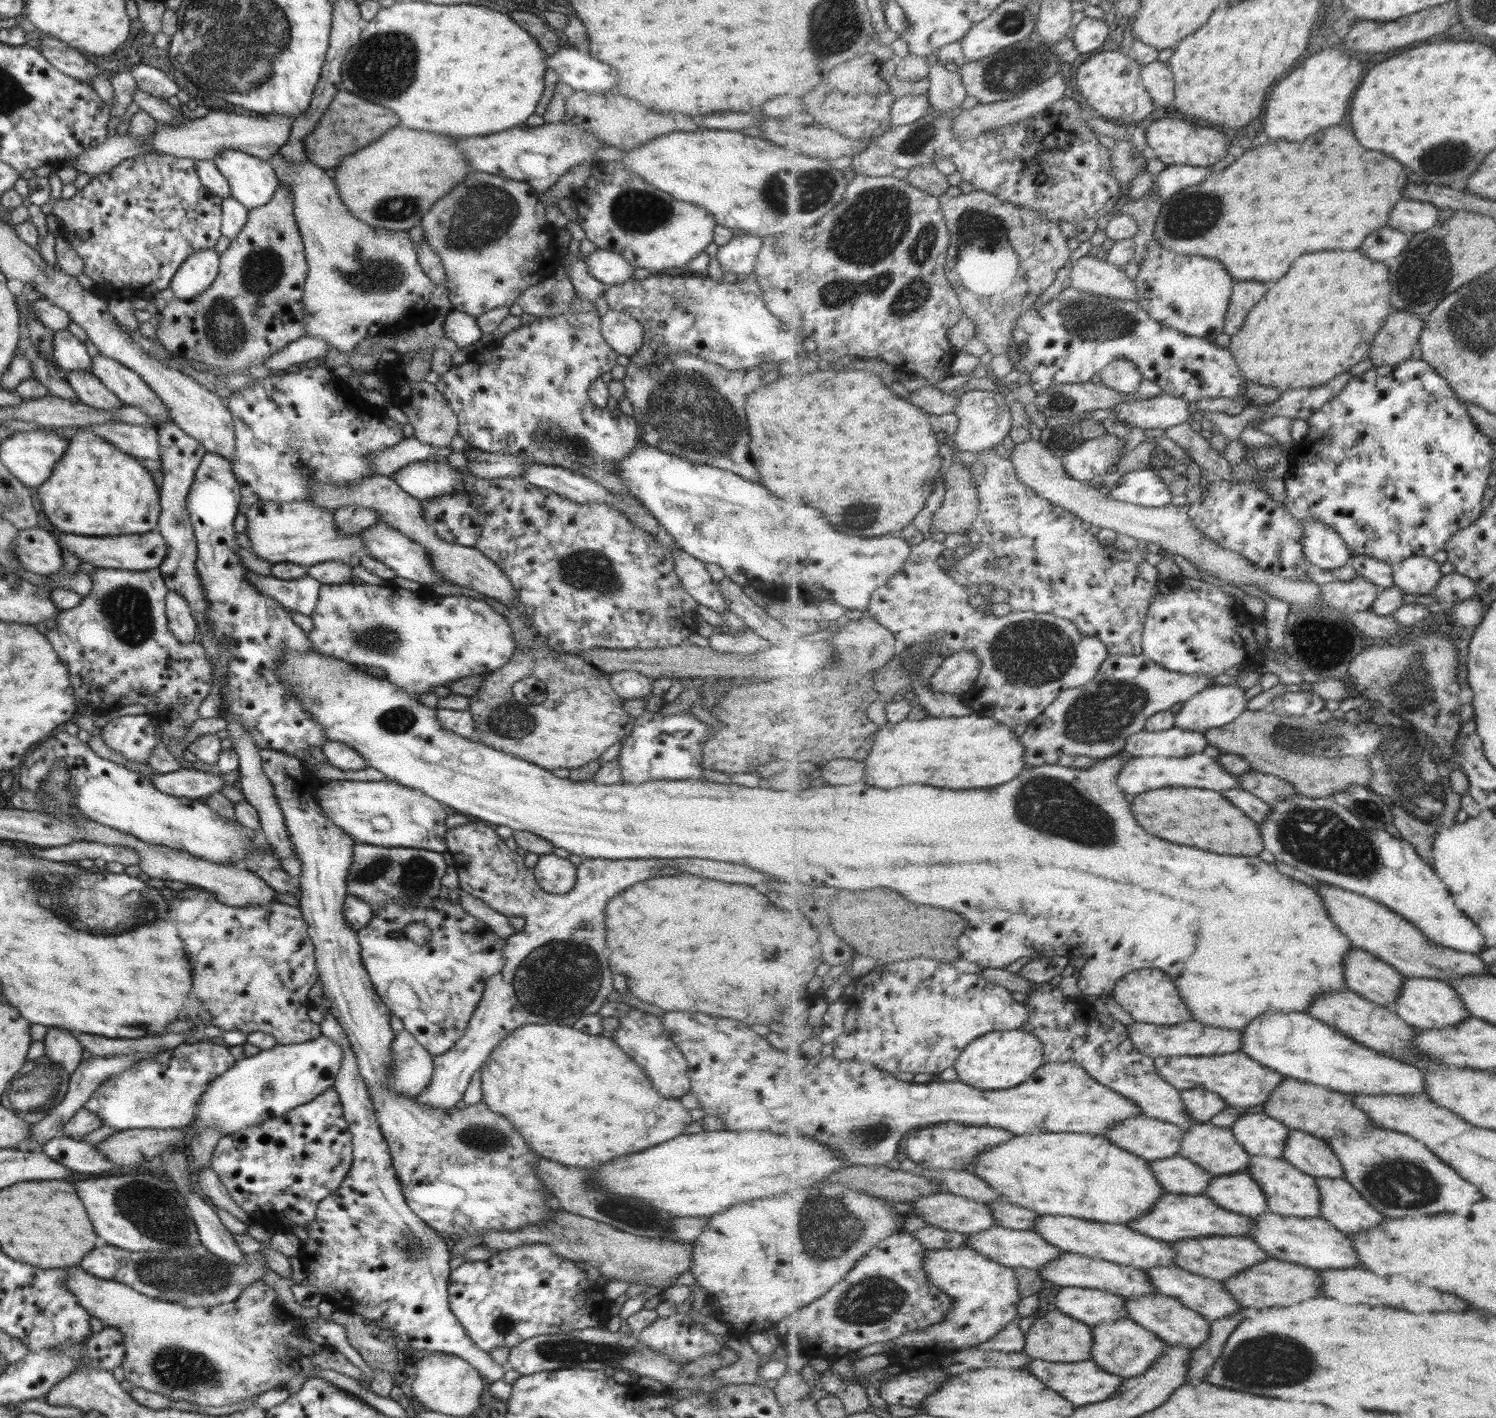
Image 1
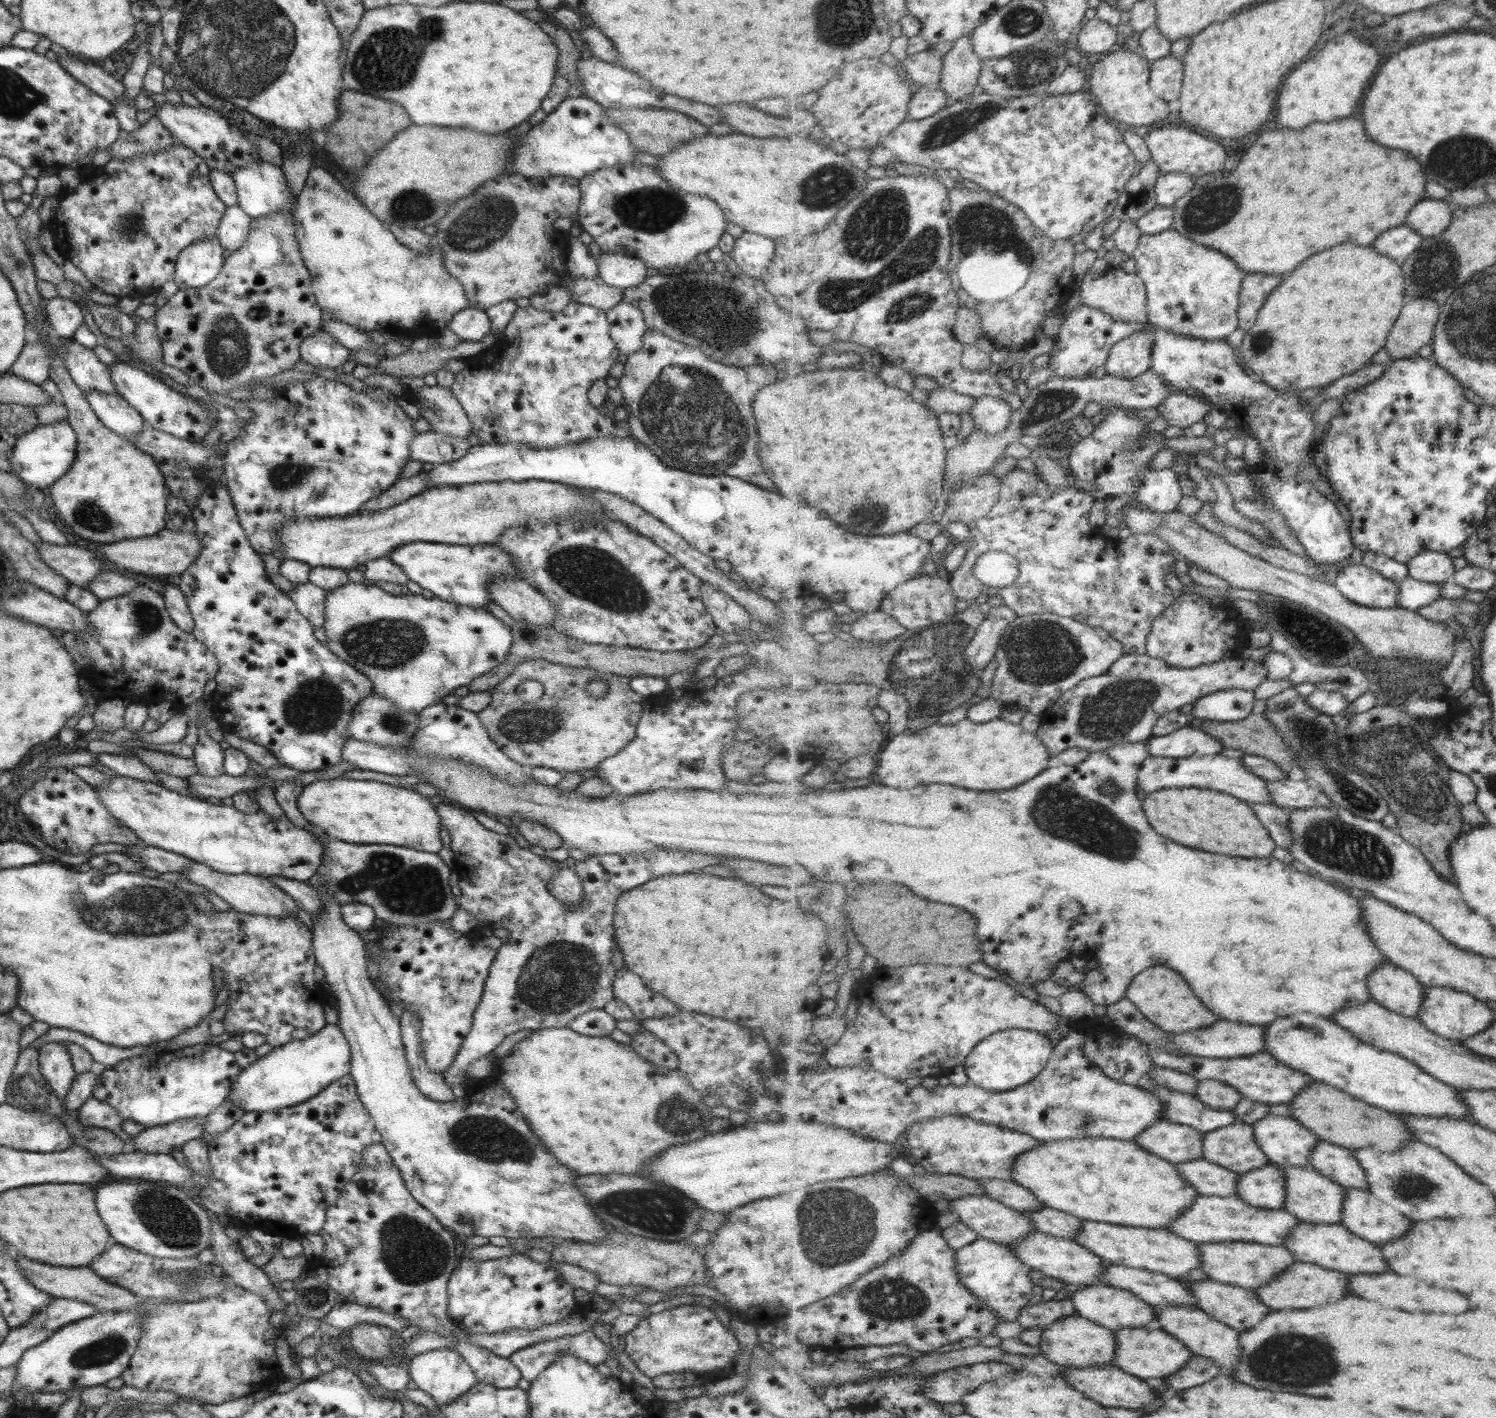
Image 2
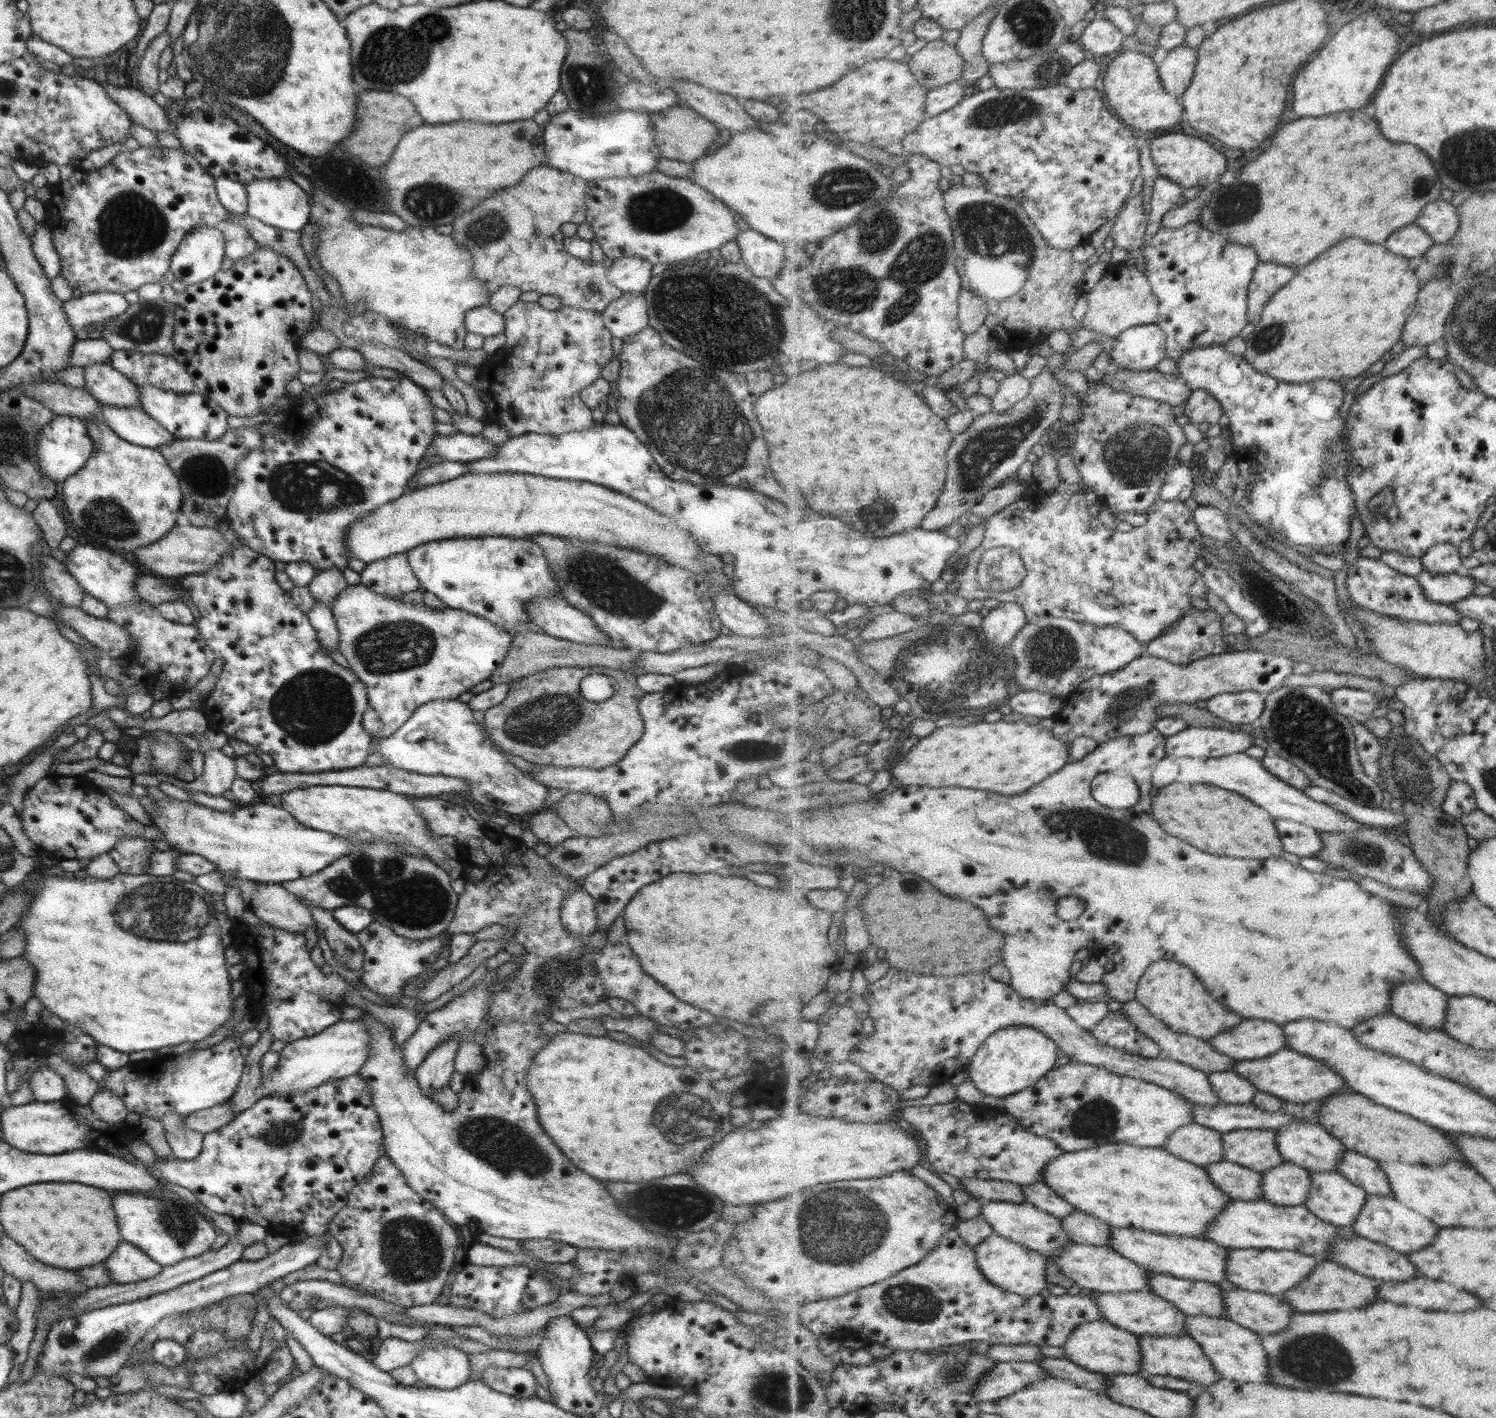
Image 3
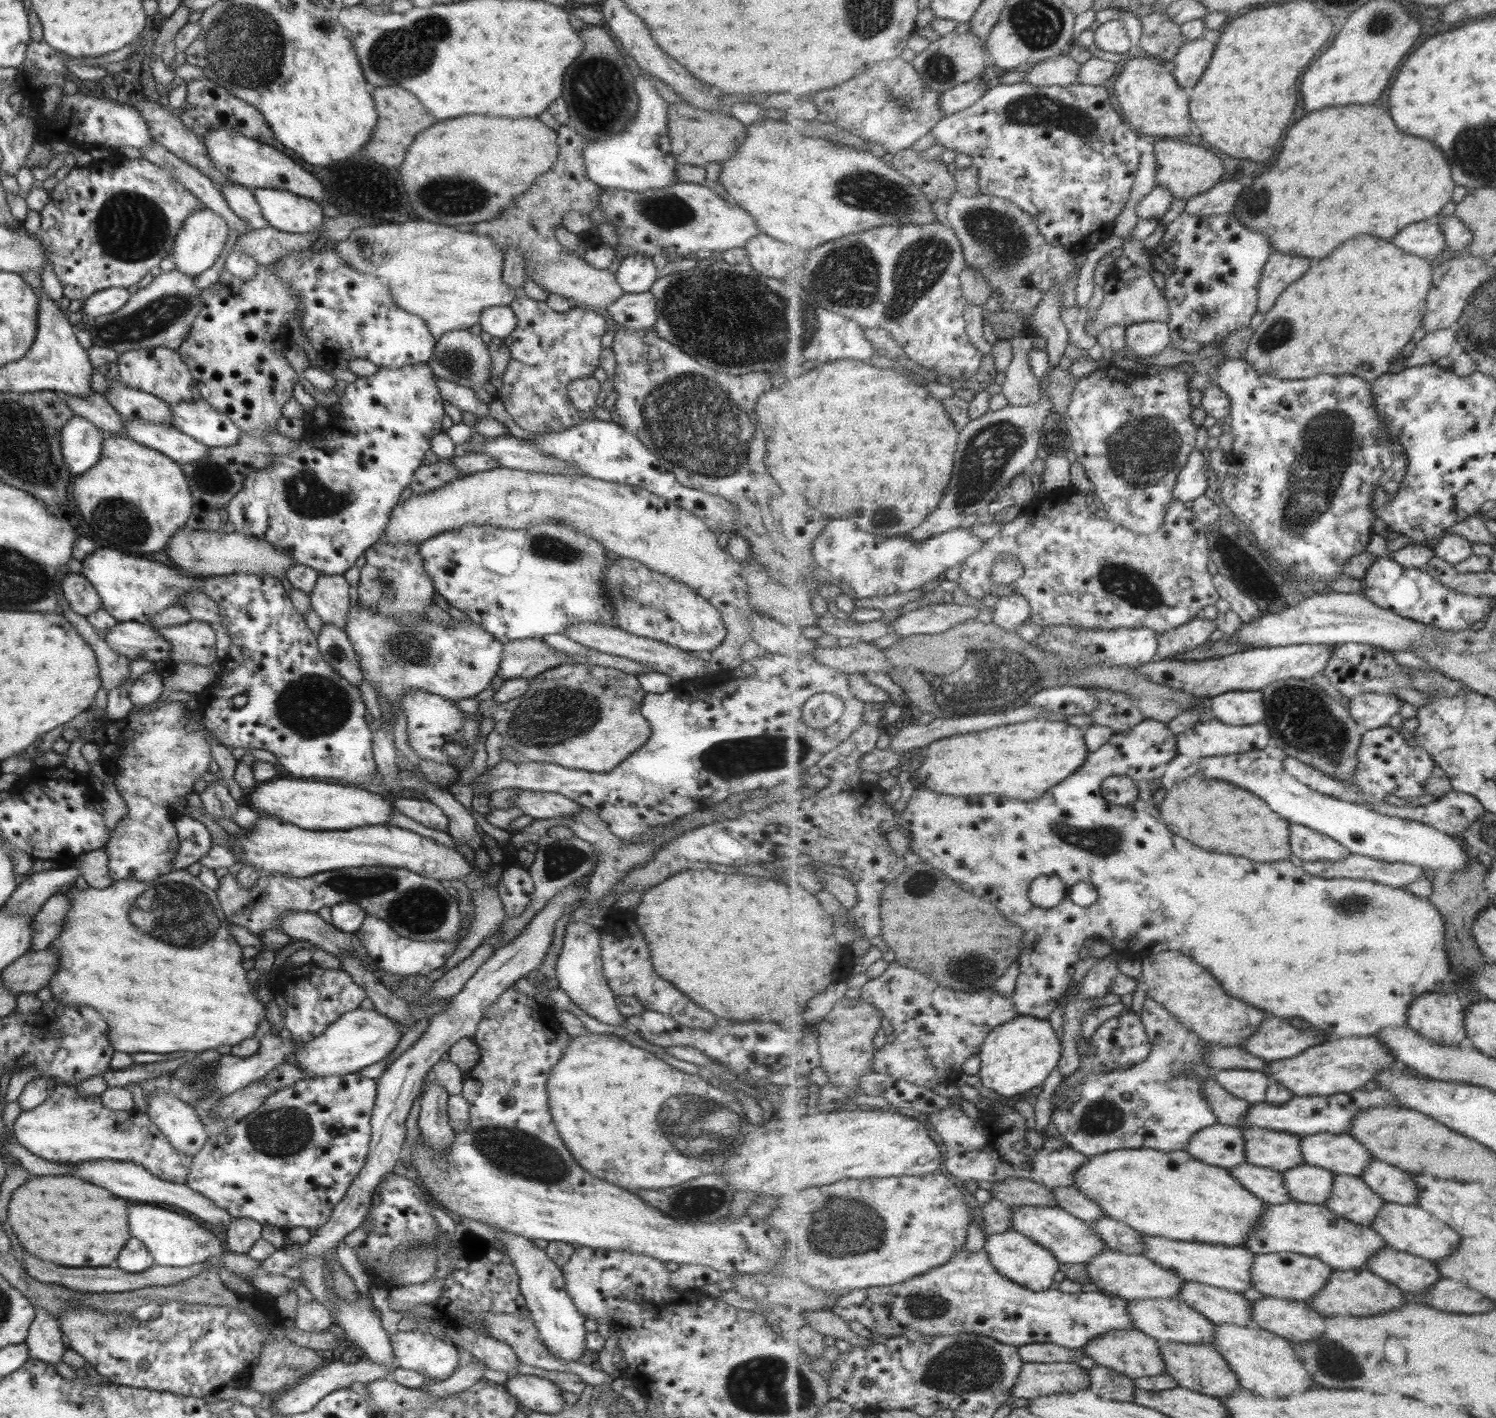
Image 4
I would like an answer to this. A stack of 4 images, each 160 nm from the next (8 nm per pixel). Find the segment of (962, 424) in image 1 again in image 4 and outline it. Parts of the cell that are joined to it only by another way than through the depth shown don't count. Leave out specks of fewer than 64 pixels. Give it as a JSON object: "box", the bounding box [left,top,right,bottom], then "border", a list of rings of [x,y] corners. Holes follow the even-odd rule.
{"box":[1000,333,1041,406],"border":[[[1035,333],[1030,338],[1014,338],[1013,364],[1004,372],[1004,380],[1000,386],[1000,392],[1007,398],[1010,406],[1034,405],[1041,399],[1039,378],[1031,370],[1029,360],[1033,350]]]}

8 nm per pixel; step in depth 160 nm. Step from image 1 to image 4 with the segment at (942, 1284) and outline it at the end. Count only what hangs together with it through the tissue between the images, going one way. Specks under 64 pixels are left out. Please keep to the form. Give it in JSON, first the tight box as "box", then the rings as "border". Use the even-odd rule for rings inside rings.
{"box":[983,1230,1061,1291],"border":[[[1015,1230],[987,1236],[983,1249],[990,1256],[993,1266],[996,1266],[1003,1276],[1035,1291],[1047,1290],[1053,1286],[1055,1274],[1059,1272],[1061,1264],[1047,1248],[1039,1245],[1036,1240],[1031,1240],[1026,1234]]]}

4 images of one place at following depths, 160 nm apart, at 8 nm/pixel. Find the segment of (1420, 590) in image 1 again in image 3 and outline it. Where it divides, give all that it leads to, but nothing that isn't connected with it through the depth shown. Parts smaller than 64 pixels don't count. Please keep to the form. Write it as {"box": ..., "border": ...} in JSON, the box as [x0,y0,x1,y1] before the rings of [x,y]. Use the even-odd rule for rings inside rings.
{"box":[1422,542,1470,576],"border":[[[1448,542],[1432,546],[1422,555],[1422,563],[1426,570],[1435,574],[1457,573],[1465,576],[1470,569],[1463,566],[1457,546]]]}

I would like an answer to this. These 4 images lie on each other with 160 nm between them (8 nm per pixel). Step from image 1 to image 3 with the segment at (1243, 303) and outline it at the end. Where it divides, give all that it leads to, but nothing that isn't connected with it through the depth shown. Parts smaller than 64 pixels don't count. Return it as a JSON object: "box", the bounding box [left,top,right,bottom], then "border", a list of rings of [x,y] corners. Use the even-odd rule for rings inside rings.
{"box":[1248,262,1295,325],"border":[[[1263,262],[1257,265],[1253,282],[1249,286],[1248,322],[1256,325],[1262,317],[1266,304],[1277,292],[1277,286],[1285,286],[1293,276],[1295,268],[1281,266],[1275,262]]]}

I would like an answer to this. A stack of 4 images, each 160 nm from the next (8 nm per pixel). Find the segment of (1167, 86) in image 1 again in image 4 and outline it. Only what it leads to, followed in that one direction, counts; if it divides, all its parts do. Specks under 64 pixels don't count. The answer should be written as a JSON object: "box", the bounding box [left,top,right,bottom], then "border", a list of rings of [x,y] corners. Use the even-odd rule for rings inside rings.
{"box":[1168,40,1216,91],"border":[[[1188,40],[1168,65],[1178,83],[1189,91],[1199,82],[1211,62],[1216,44],[1209,40]]]}

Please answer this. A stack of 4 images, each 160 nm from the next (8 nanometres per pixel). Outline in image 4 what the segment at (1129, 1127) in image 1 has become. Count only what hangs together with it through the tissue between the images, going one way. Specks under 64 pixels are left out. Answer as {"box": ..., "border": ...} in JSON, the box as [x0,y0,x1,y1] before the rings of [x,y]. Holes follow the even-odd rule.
{"box":[1186,1124,1247,1169],"border":[[[1215,1124],[1199,1130],[1191,1138],[1186,1152],[1203,1162],[1227,1169],[1247,1163],[1245,1130],[1235,1126]]]}

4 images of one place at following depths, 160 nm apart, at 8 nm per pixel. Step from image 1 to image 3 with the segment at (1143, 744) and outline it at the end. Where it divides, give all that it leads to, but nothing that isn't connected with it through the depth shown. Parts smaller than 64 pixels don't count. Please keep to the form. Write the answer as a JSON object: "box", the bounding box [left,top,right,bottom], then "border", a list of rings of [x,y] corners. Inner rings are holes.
{"box":[1166,727,1254,758],"border":[[[1187,727],[1166,738],[1166,751],[1174,757],[1217,758],[1243,753],[1254,744],[1254,736],[1244,730]]]}

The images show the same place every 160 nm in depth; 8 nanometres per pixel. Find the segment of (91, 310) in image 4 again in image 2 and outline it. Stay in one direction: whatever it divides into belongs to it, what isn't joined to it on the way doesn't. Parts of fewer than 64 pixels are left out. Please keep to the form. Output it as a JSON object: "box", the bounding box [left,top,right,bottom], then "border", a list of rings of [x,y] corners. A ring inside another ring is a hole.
{"box":[43,298,83,339],"border":[[[51,298],[43,305],[43,309],[51,333],[57,337],[71,339],[76,328],[83,324],[82,309],[73,301]]]}

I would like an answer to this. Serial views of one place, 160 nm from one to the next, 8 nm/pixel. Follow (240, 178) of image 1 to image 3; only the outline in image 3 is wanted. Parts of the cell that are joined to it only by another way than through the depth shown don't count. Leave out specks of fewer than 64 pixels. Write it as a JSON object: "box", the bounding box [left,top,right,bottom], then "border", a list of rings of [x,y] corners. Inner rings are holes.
{"box":[242,178,309,232],"border":[[[263,178],[242,184],[247,196],[246,214],[266,226],[289,232],[301,232],[309,223],[306,192],[287,178]]]}

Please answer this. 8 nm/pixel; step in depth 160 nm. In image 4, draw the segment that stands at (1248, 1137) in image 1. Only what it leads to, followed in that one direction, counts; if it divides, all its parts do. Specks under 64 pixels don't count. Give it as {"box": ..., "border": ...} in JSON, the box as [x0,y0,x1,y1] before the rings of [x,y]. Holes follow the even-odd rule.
{"box":[1302,1133,1375,1177],"border":[[[1323,1133],[1302,1138],[1304,1162],[1333,1173],[1362,1177],[1375,1160],[1375,1155],[1349,1134]]]}

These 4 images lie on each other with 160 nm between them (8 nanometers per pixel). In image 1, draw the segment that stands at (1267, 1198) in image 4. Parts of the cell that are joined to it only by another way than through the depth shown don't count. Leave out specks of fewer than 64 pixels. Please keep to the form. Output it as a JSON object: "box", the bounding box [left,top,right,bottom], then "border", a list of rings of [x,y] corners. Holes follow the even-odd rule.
{"box":[1150,1155,1218,1195],"border":[[[1180,1155],[1150,1161],[1150,1167],[1167,1193],[1203,1195],[1218,1177]]]}

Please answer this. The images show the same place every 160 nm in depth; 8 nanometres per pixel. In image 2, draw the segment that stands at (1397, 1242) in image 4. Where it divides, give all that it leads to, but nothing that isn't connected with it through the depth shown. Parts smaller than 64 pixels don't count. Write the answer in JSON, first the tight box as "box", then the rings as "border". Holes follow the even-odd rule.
{"box":[1340,1188,1414,1246],"border":[[[1347,1188],[1343,1216],[1340,1223],[1349,1230],[1354,1231],[1361,1238],[1383,1246],[1389,1244],[1389,1242],[1397,1242],[1398,1238],[1410,1233],[1414,1221],[1406,1214],[1399,1212],[1394,1206],[1379,1200],[1368,1190]]]}

